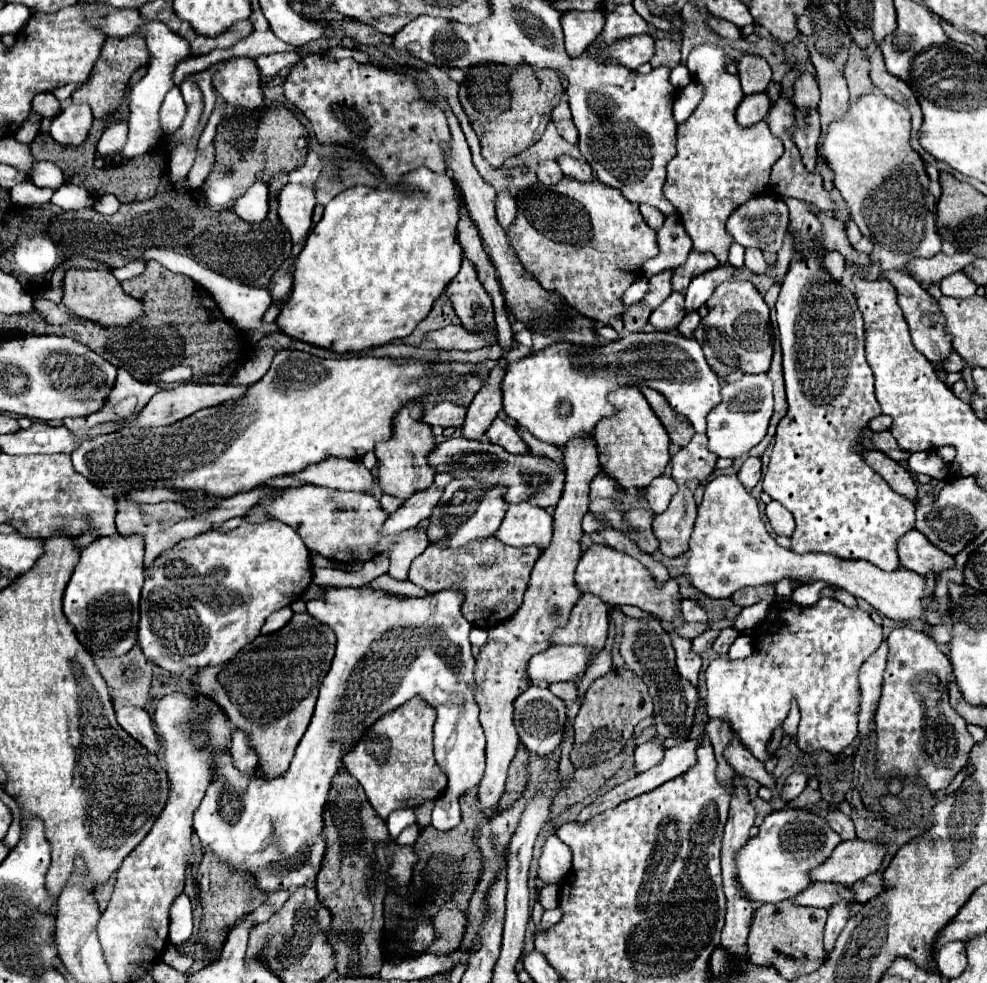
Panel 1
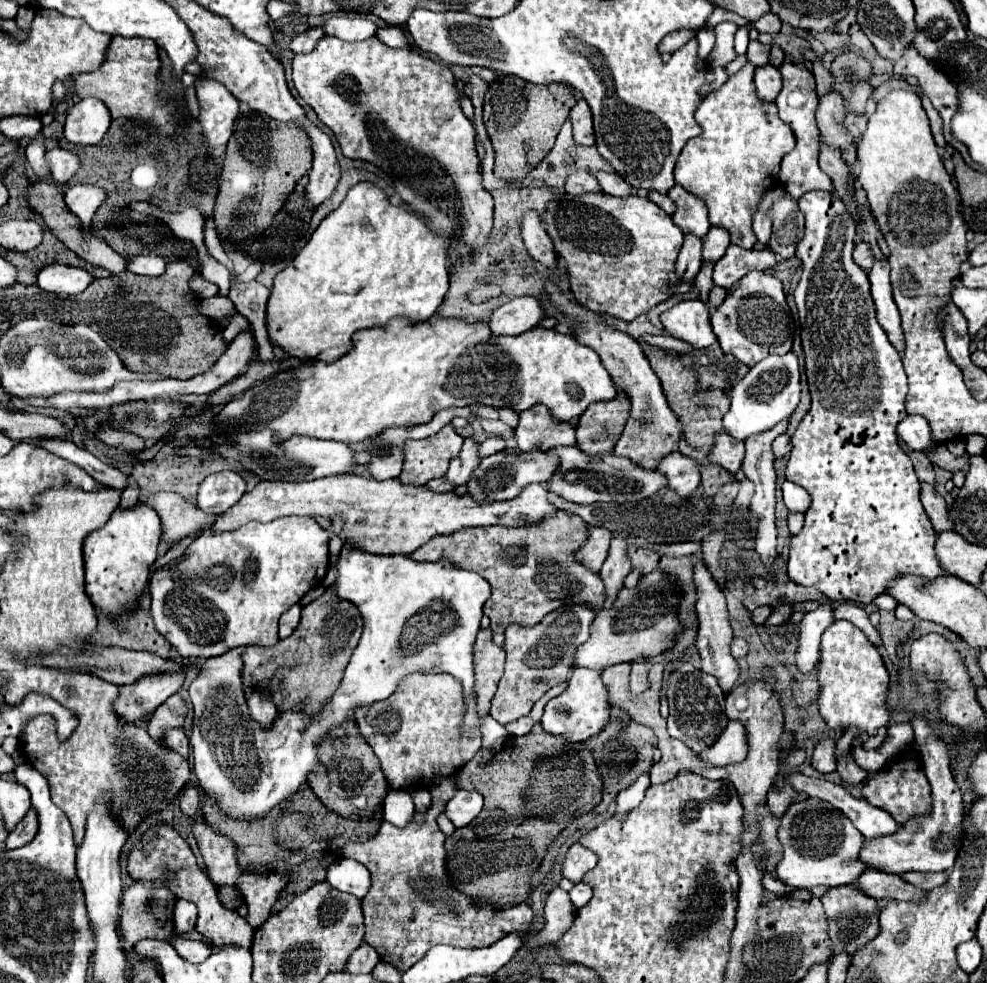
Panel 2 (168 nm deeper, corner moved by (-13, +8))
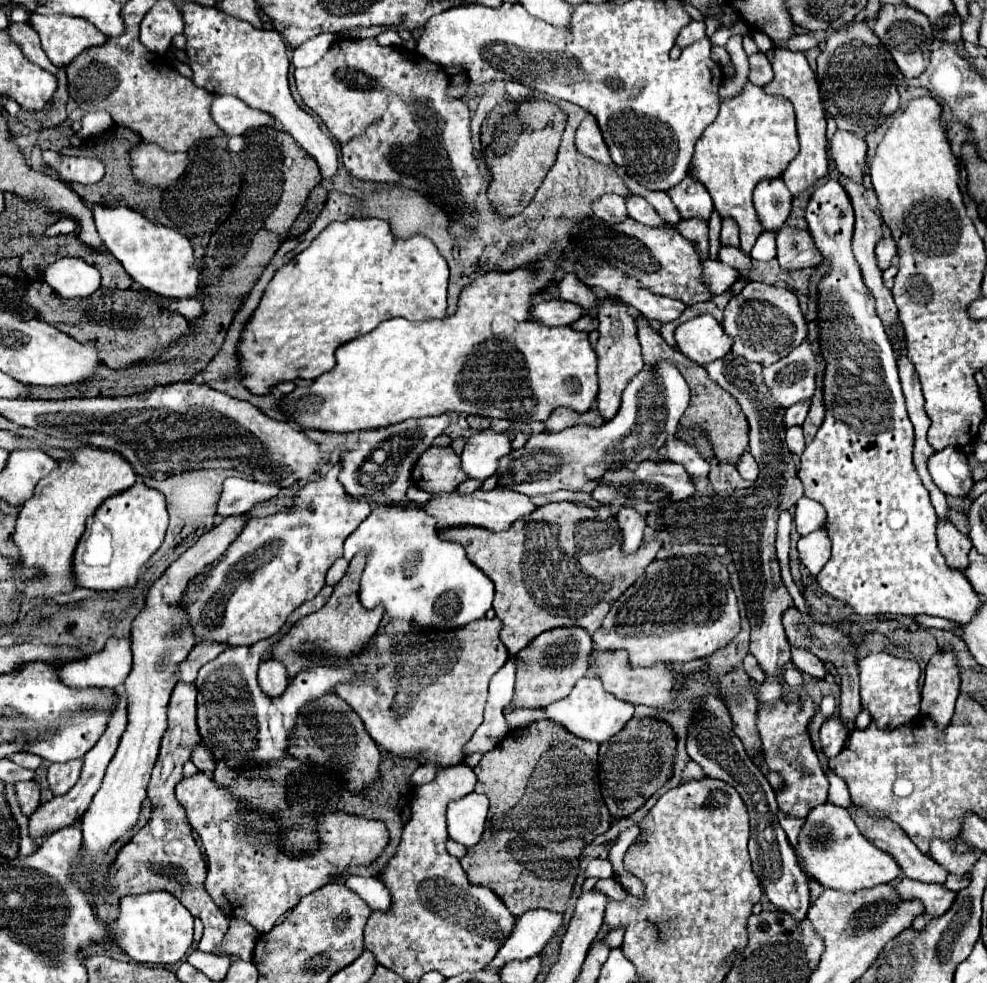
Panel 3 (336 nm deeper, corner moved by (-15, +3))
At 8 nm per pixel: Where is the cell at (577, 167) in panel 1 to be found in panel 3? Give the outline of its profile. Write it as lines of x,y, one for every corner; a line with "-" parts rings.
629,194
625,198
625,206
627,206
627,214
637,220
637,222
643,222
647,226
659,226
659,224
665,224
665,220
661,220
657,214
655,214
655,208
645,202
643,198
635,196
635,194

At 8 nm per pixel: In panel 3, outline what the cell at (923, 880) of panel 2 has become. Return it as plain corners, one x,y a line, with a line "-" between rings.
949,874
947,880
945,880
945,888
947,888
947,890
953,890
953,892
963,890
963,888
967,888
967,886
969,886
969,874
965,874
965,876

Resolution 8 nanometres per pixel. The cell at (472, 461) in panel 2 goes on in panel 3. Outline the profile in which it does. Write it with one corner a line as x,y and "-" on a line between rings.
493,428
471,436
461,454
461,468
473,480
485,480
493,476
497,460
511,452
511,440
507,432
495,432

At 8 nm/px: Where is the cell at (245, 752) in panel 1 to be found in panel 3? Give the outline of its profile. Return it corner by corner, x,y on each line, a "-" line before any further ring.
265,658
263,664
259,666
257,680
259,680
261,692
267,698
279,698
283,694
283,690
287,688
287,684
289,684
287,670
279,662
275,662
271,658

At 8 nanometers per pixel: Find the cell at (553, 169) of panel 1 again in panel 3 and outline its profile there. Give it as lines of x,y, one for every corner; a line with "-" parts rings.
603,194
591,206
593,206
593,214
597,218
607,220
607,222
619,222
619,220
627,218
625,200
621,196
617,196
617,194

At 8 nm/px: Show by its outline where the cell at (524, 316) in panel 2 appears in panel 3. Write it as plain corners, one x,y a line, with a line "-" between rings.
545,300
539,304
533,304
529,310
531,320
541,322
545,326
569,326
573,324
581,314
581,306
565,302
565,300

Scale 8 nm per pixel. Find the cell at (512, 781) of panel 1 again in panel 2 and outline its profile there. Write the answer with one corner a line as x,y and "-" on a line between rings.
537,723
523,737
509,735
505,745
507,747
491,755
489,761
485,761
481,753
477,753
471,761
467,761
465,767
461,767
459,787
479,791
485,797
485,805
471,825
457,829
445,841
447,869
455,887
481,903
493,905
495,909
519,905
529,899
531,877
539,869
551,843
567,827
567,823
599,805
603,795
603,779
597,761
593,757
593,751
585,743
573,743
565,741
565,737
553,737
551,733
545,733
545,729
541,729
541,723

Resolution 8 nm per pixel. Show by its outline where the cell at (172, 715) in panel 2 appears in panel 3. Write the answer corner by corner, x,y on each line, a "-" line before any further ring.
177,684
171,694
167,706
169,726
163,734
151,782
147,786
147,796
151,798
155,810
151,814
151,820
117,854
117,860
113,862
109,872
109,888
113,890
113,894
109,894
107,898
95,896
95,910
105,924
111,924
119,916
119,900
123,896
141,894
143,890
167,890
175,894
179,902
183,902
183,906
191,912
191,916
201,918
205,930
203,930
203,940
199,942
199,950
215,952
223,944
223,938
229,930
229,918
219,910
219,906
215,906
213,898
207,894
203,886
207,866
201,856
201,850
197,848
191,836
191,826
185,818
185,810
175,798
175,784
183,778
181,770
191,756
191,746
201,742
195,724
195,694
197,690
193,684

